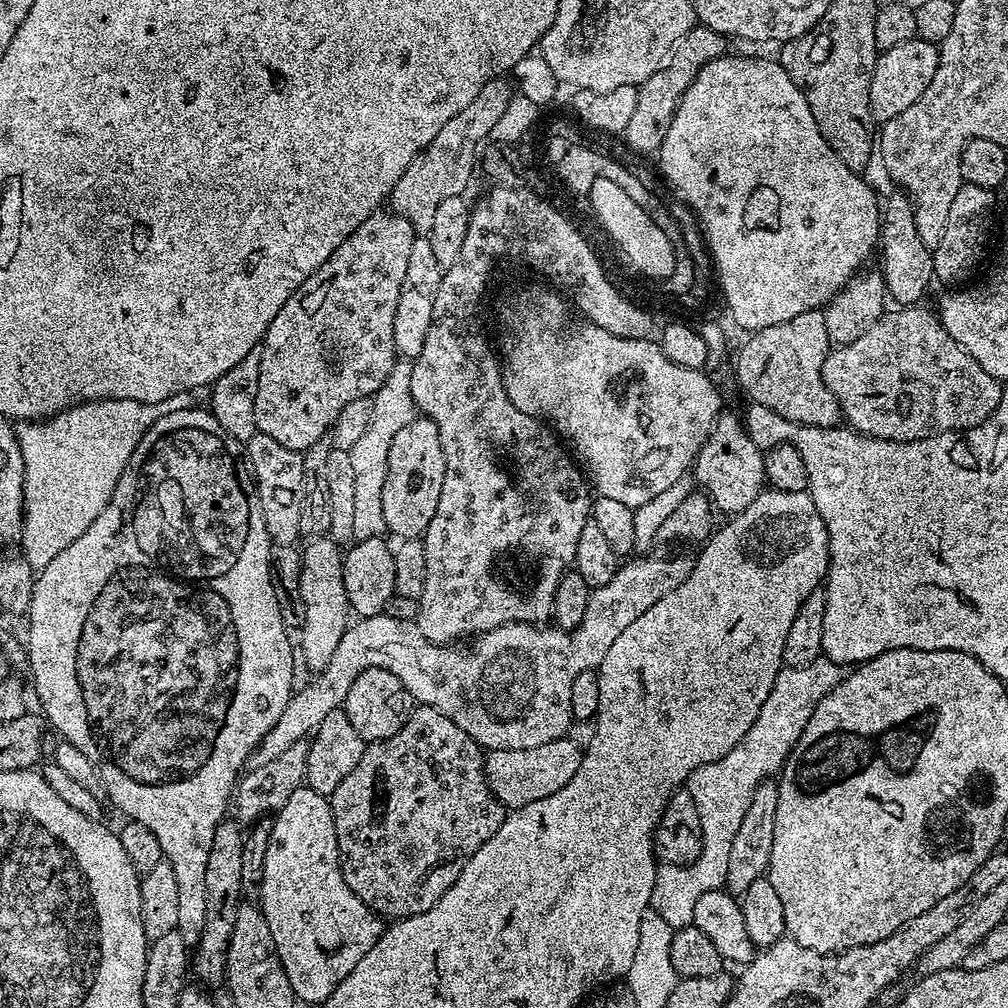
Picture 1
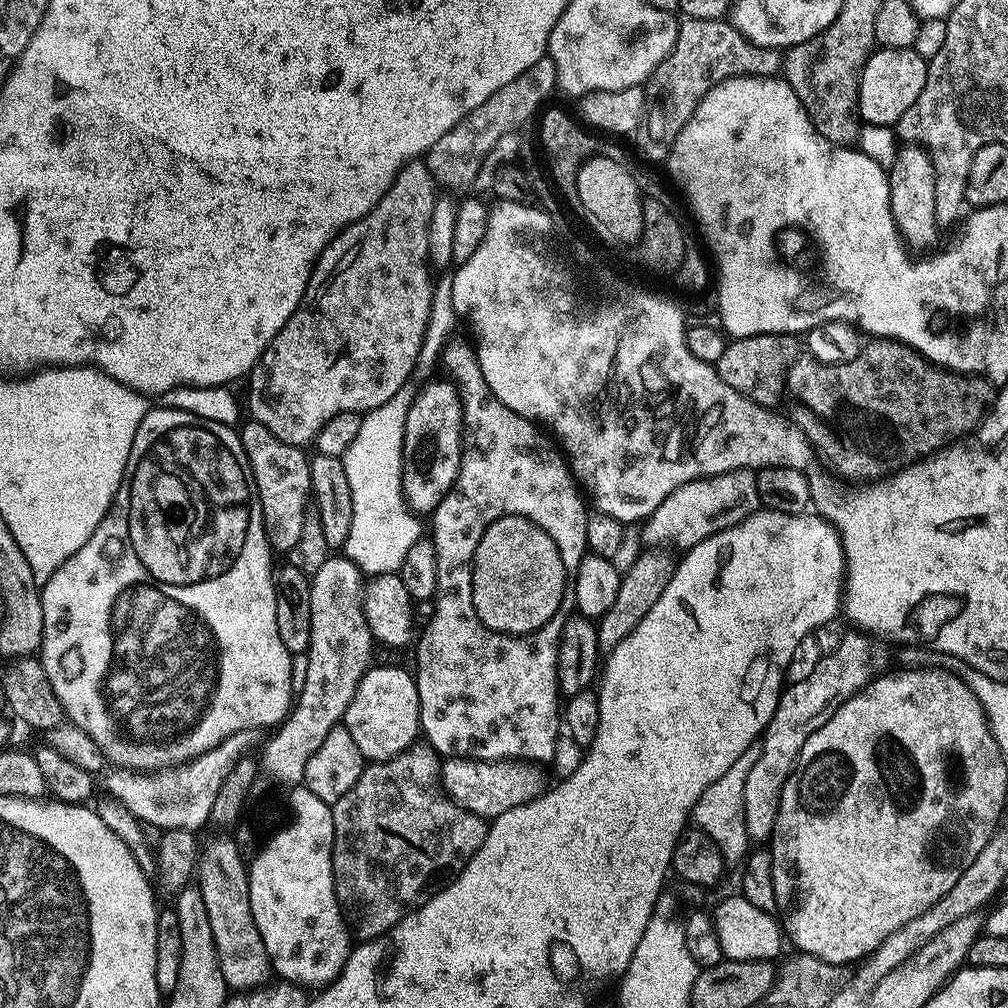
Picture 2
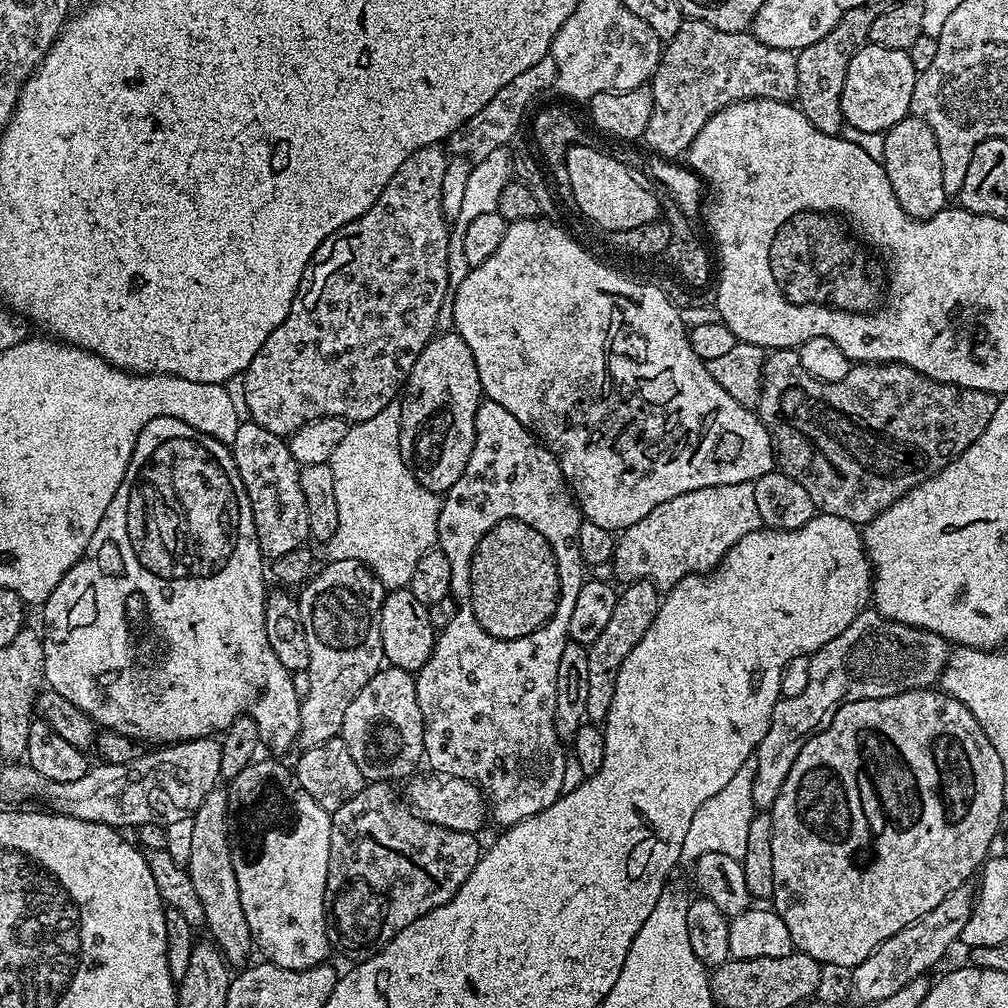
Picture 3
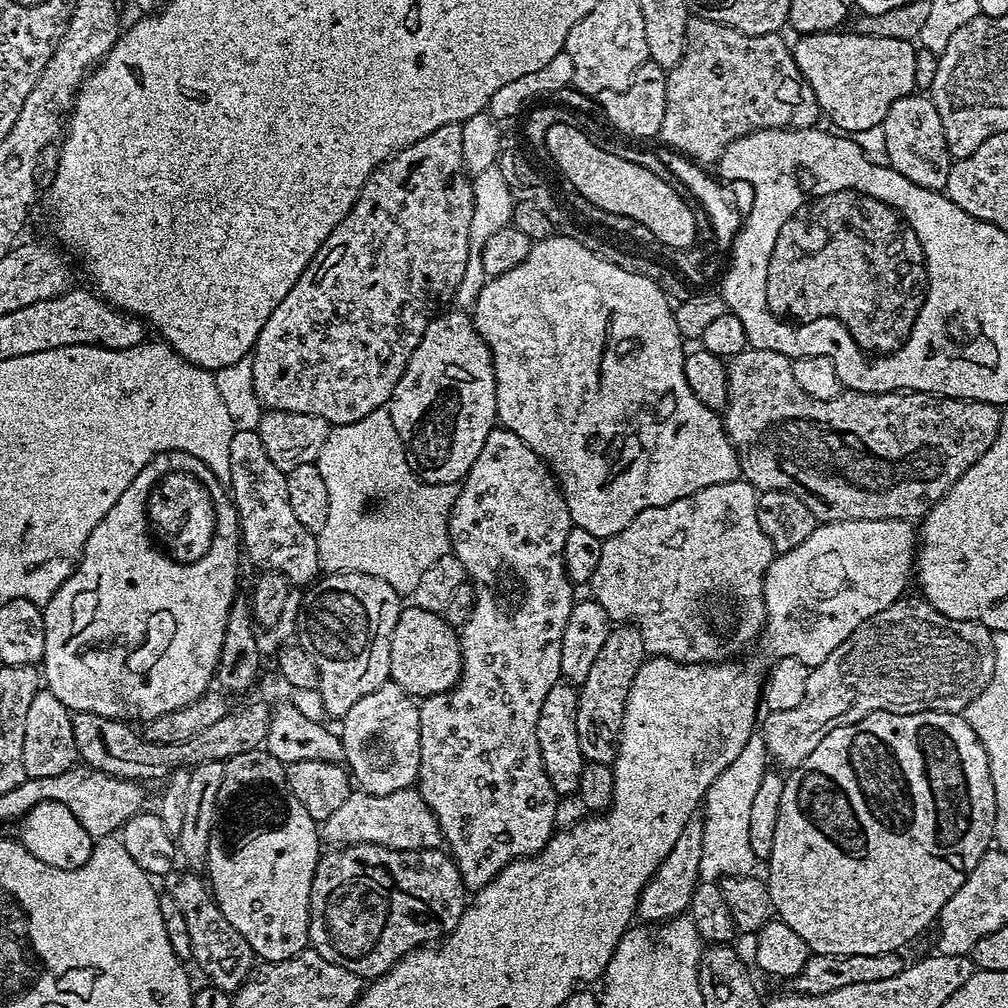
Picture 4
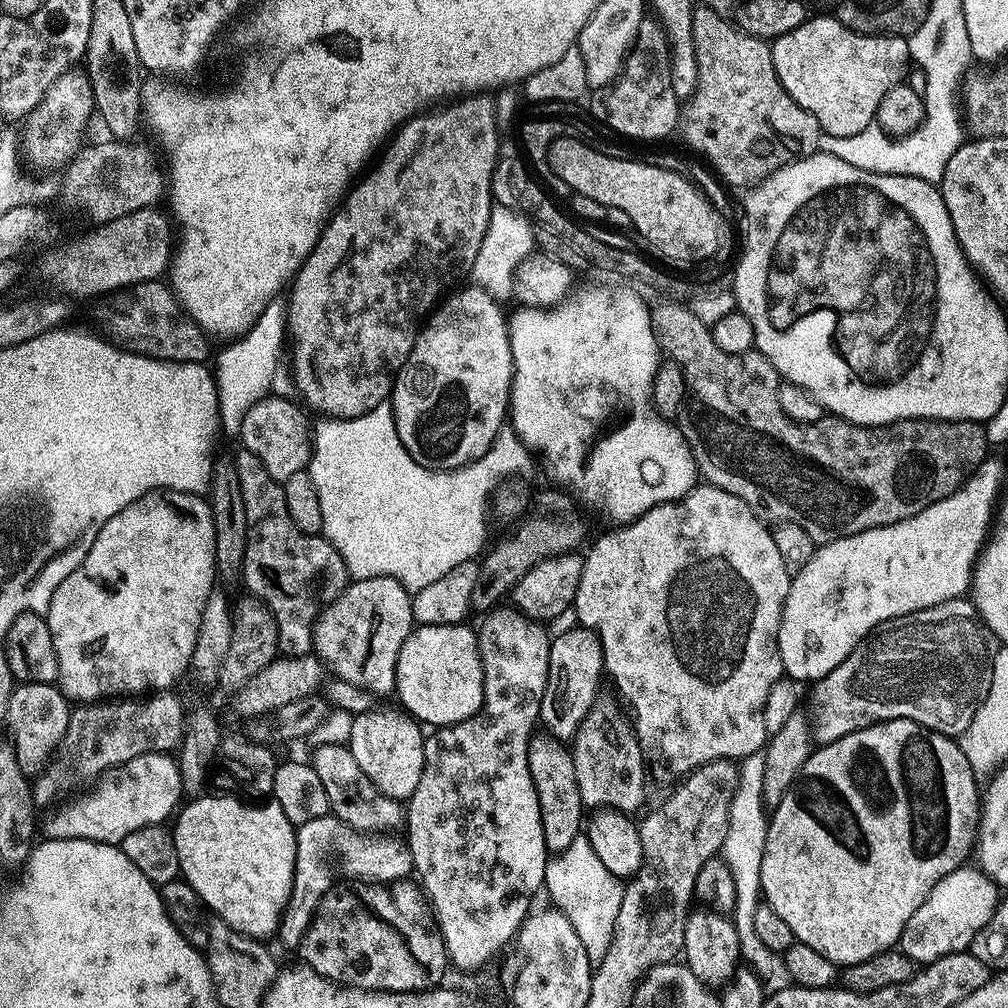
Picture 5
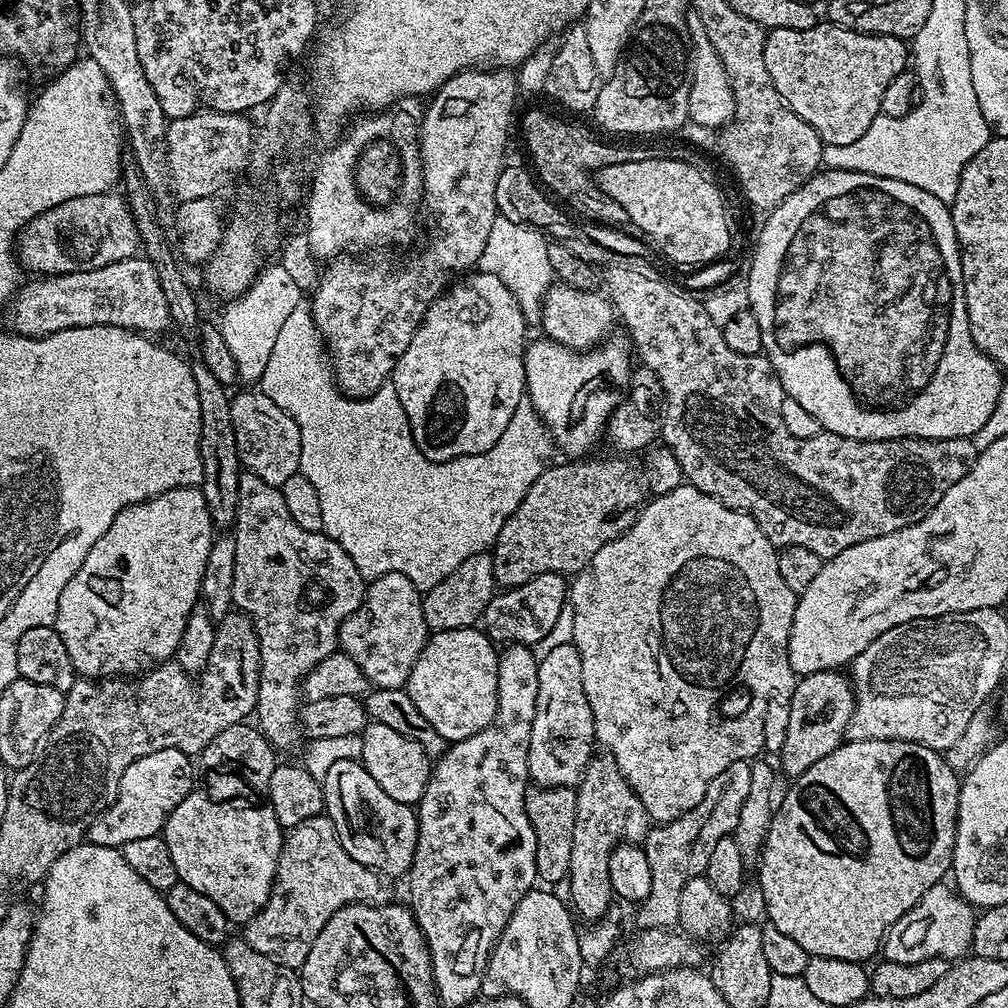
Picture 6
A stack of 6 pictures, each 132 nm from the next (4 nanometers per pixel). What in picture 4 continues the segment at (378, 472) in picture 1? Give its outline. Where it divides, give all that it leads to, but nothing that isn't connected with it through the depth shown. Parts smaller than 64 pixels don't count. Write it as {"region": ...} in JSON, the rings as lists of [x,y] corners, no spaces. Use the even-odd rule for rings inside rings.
{"region":[[[387,407],[366,414],[353,424],[338,424],[329,431],[326,446],[318,454],[315,466],[326,482],[330,494],[330,518],[316,537],[318,558],[325,573],[361,572],[382,578],[401,594],[410,594],[422,573],[434,566],[438,558],[449,555],[448,515],[456,501],[455,484],[425,484],[414,471],[404,451],[398,430],[392,428],[392,415]]]}

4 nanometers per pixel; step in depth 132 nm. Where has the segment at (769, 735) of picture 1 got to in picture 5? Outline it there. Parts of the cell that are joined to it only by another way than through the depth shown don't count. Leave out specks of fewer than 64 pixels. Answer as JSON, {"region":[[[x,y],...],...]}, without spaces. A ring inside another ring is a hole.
{"region":[[[763,751],[755,752],[749,756],[743,757],[738,764],[738,775],[736,777],[736,788],[733,790],[732,800],[728,806],[728,829],[726,830],[724,844],[722,847],[722,859],[728,865],[730,874],[734,878],[736,887],[736,906],[739,911],[735,913],[734,923],[736,933],[738,934],[740,959],[743,965],[751,970],[753,975],[760,982],[763,988],[764,996],[773,996],[778,990],[782,990],[790,984],[788,971],[784,966],[783,957],[776,953],[758,936],[754,931],[754,911],[762,902],[762,893],[760,890],[760,871],[762,870],[762,854],[766,846],[766,834],[768,833],[769,817],[765,814],[764,799],[762,798],[762,770],[764,769]]]}

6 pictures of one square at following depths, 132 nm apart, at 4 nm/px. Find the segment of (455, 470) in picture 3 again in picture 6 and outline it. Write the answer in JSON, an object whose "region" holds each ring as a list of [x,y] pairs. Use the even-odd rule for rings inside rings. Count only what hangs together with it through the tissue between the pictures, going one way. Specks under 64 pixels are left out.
{"region":[[[476,270],[465,275],[462,282],[453,283],[426,310],[424,318],[390,377],[398,402],[402,402],[402,410],[412,424],[414,442],[428,460],[453,460],[459,456],[482,454],[502,438],[502,430],[510,426],[514,410],[518,410],[526,396],[526,323],[519,302],[500,278]]]}

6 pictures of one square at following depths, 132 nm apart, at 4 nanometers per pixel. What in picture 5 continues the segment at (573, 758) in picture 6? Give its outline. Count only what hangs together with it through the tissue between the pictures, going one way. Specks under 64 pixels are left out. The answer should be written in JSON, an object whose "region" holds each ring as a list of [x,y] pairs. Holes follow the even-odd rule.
{"region":[[[583,626],[553,635],[551,641],[546,690],[540,703],[540,720],[557,740],[568,742],[598,698],[596,690],[600,686],[600,672],[602,674],[605,671],[604,648],[600,645],[599,636],[591,628]]]}

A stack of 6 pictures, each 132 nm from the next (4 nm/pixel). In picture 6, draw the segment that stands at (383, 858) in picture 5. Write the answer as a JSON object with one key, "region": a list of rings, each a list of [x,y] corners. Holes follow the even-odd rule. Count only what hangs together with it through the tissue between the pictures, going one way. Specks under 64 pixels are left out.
{"region":[[[321,814],[302,822],[285,835],[276,867],[276,881],[272,883],[268,903],[253,920],[248,921],[242,932],[243,940],[258,950],[258,954],[266,954],[266,958],[288,970],[299,969],[300,964],[306,962],[310,946],[314,946],[314,940],[322,934],[322,928],[330,922],[330,918],[334,918],[334,914],[338,914],[338,910],[348,904],[386,904],[390,900],[388,888],[384,885],[387,884],[385,877],[373,868],[362,866],[362,862],[354,862],[348,850],[341,846],[337,833],[332,833],[332,824],[333,817]]]}

